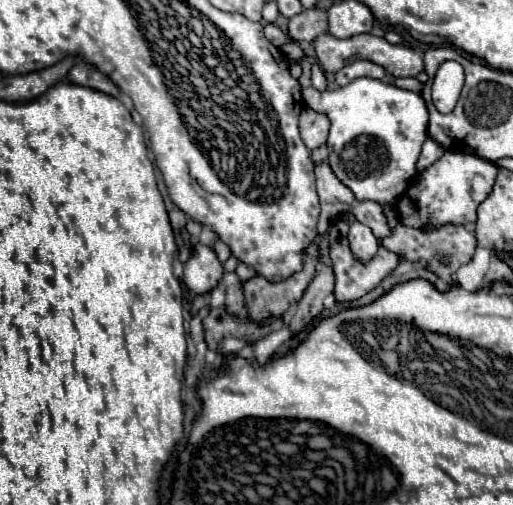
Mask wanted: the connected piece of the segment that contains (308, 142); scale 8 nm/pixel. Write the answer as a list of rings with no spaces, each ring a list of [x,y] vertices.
[[[305,108],[299,118],[299,132],[301,140],[309,150],[315,150],[327,142],[329,132],[329,118],[325,114],[319,114],[311,108]]]

